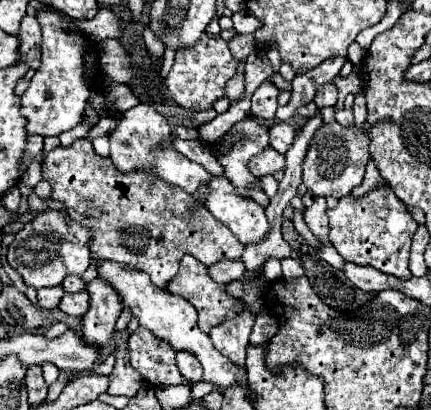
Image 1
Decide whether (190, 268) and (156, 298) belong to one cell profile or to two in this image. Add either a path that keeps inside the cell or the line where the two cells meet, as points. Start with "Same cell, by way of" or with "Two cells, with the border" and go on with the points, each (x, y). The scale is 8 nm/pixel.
Two cells, with the border (166, 288), (169, 293), (183, 297), (183, 299), (186, 299), (195, 307), (198, 313), (199, 329), (203, 333), (209, 334)

